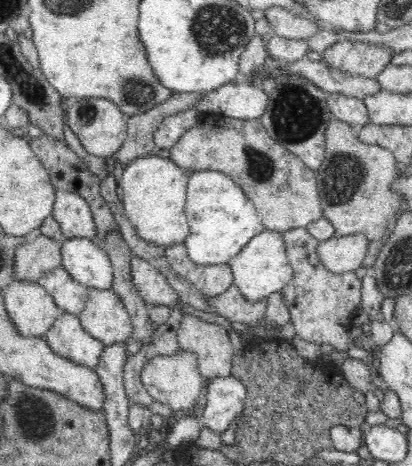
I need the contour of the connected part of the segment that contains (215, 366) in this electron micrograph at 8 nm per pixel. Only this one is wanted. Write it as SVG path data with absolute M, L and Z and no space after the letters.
M184 312L176 338L178 348L196 353L198 369L205 380L231 375L235 351L222 326Z

